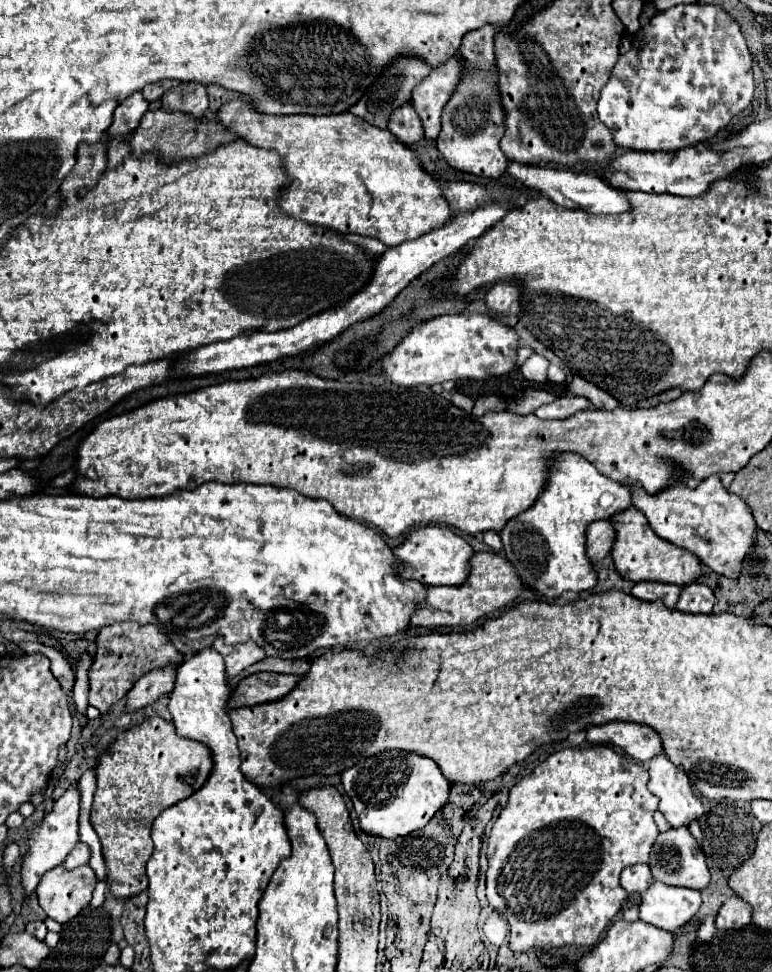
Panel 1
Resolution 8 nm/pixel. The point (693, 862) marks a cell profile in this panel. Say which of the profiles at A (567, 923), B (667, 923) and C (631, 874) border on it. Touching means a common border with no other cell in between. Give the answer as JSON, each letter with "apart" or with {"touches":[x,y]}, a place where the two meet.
{"A":{"touches":[651,847]},"B":{"touches":[676,886]},"C":{"touches":[650,871]}}

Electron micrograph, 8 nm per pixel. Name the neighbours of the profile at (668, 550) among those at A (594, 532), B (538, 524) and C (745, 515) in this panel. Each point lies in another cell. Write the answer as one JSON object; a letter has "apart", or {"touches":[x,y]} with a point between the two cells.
{"A":{"touches":[615,536]},"B":{"touches":[621,511]},"C":{"touches":[664,538]}}

